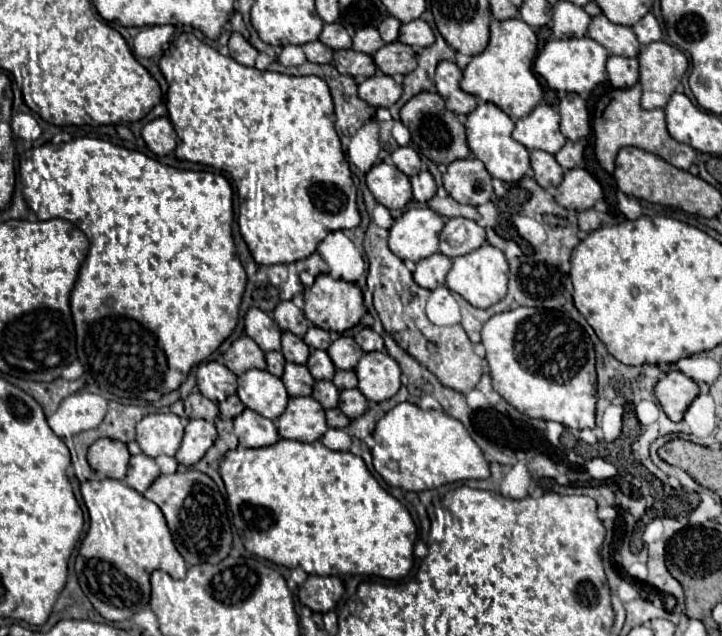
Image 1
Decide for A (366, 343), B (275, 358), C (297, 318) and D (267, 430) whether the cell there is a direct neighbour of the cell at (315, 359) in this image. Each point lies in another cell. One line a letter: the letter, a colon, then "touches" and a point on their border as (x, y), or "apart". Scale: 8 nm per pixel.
A: apart
B: apart
C: apart
D: apart

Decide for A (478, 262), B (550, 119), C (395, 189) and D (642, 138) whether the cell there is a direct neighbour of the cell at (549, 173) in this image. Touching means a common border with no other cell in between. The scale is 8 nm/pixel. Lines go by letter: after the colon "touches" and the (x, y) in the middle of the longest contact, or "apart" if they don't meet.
A: apart
B: touches (543, 151)
C: apart
D: apart

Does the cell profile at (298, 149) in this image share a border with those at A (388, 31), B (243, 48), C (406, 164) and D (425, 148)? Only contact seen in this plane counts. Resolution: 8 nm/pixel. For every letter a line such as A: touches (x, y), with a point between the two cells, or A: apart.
A: apart
B: touches (240, 63)
C: apart
D: apart

